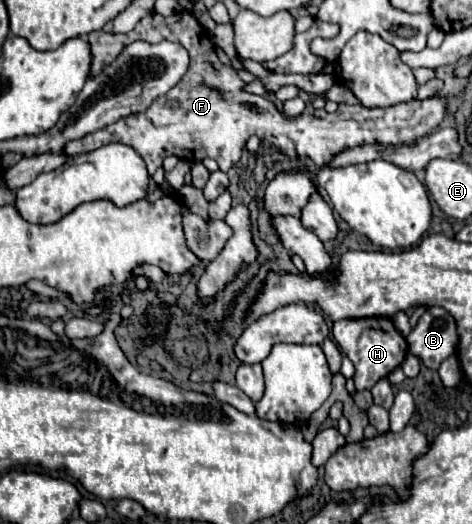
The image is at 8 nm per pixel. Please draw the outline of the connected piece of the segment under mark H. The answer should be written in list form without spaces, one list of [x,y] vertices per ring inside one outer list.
[[[392,318],[338,320],[332,324],[332,338],[342,350],[342,354],[346,354],[356,368],[354,374],[356,390],[370,390],[380,378],[388,376],[394,368],[398,368],[408,354],[408,344],[404,336],[396,330]]]

